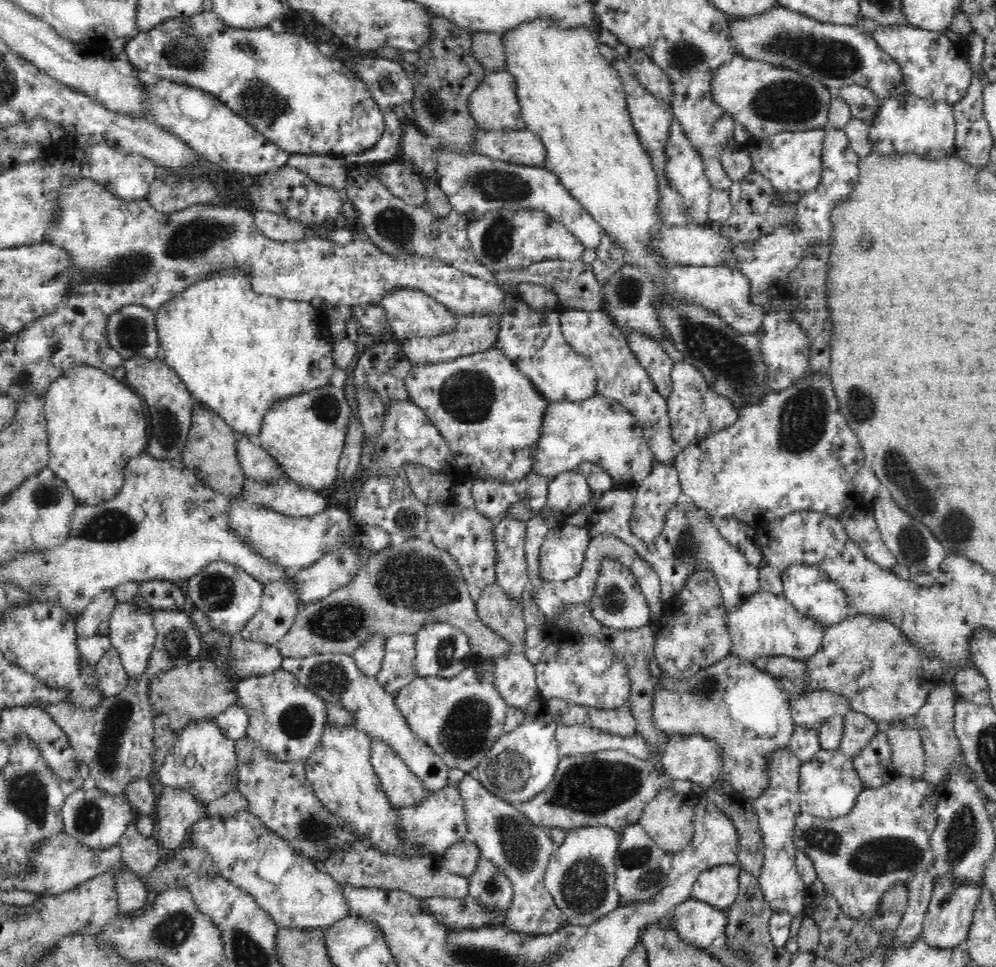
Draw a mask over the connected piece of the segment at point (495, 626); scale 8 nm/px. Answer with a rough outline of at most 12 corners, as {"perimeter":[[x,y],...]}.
{"perimeter":[[500,583],[477,600],[486,626],[513,650],[526,647],[521,599]]}

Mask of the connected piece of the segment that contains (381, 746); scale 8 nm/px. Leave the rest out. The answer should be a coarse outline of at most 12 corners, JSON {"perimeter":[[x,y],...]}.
{"perimeter":[[369,735],[371,765],[393,808],[429,793],[382,737]]}

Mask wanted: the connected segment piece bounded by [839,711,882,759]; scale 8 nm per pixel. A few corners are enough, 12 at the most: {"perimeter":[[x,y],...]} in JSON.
{"perimeter":[[868,715],[844,717],[846,734],[839,750],[854,759],[882,730]]}

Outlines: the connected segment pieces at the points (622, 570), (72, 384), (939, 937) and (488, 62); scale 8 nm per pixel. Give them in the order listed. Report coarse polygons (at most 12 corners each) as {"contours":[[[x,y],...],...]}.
{"contours":[[[600,559],[593,615],[615,629],[650,622],[634,571]],[[90,364],[44,397],[48,465],[77,503],[147,452],[144,400]],[[934,882],[922,938],[964,947],[980,886]],[[469,31],[471,55],[486,73],[503,69],[502,34]]]}

